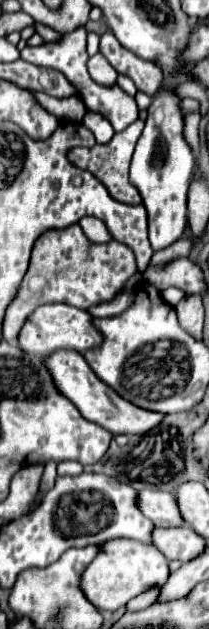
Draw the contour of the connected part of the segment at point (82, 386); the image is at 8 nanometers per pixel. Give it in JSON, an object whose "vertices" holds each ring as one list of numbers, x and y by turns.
{"vertices":[[55,351,55,355,51,355,47,359,47,367,49,367,55,383,59,383,59,391,63,391,63,395,67,395,67,399,71,399,75,403,75,407,81,411,81,415,85,419,101,425,103,429,107,429,113,437,143,435,143,433,151,431,153,427,157,427,165,419,163,413,147,411,133,403,127,403,121,395,117,395,107,383,103,383,93,373,93,369,87,365,83,355,79,355,77,351]]}

